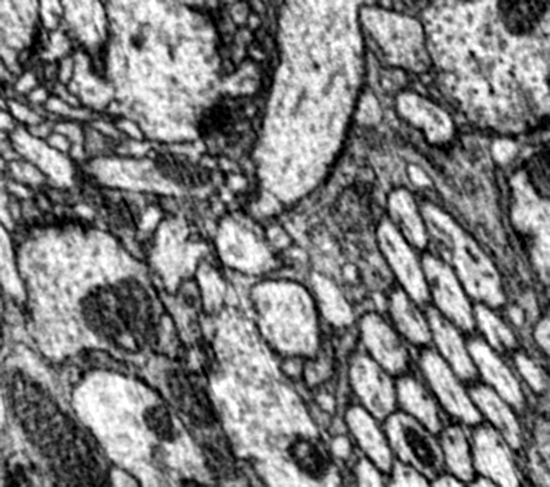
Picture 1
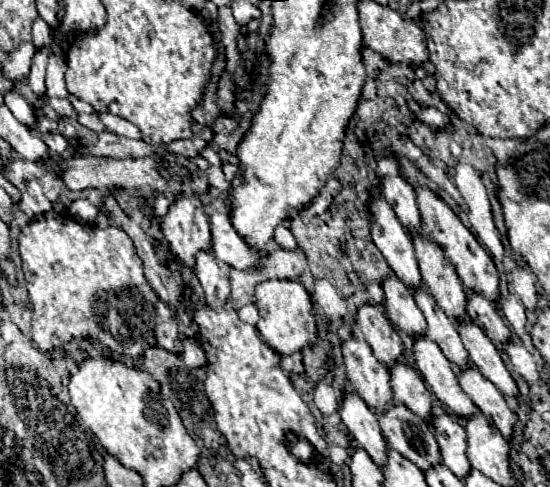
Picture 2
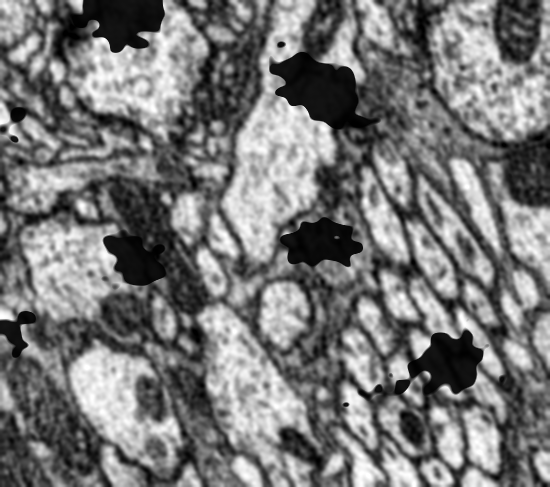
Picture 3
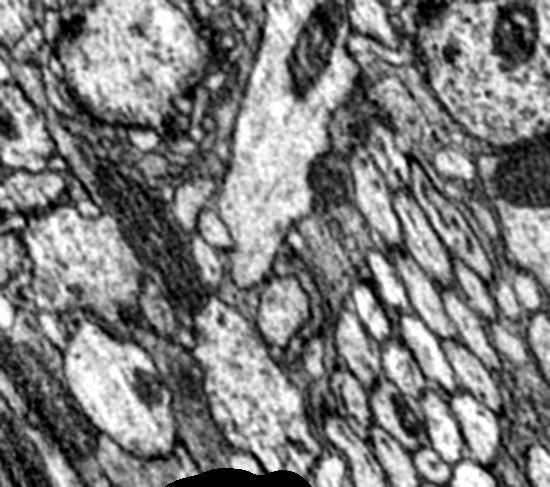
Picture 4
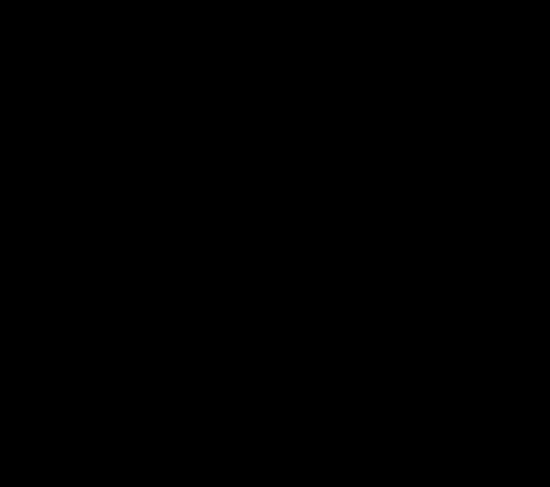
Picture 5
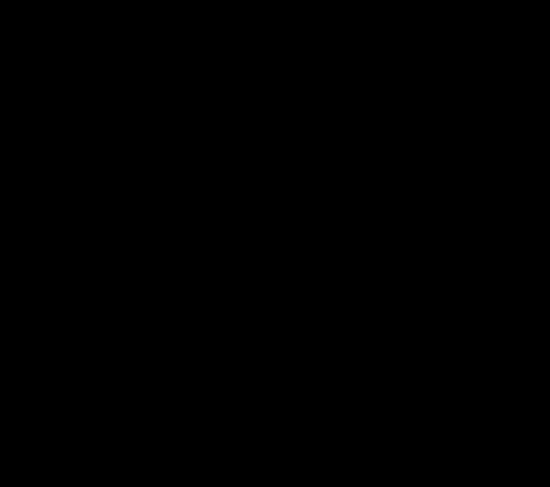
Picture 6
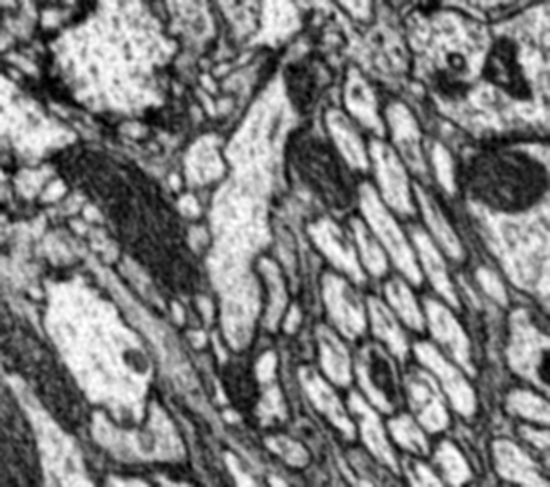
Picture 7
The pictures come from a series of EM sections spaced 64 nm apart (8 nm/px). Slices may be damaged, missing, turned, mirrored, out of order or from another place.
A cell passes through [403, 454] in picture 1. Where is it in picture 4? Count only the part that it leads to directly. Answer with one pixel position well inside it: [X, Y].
[402, 416]

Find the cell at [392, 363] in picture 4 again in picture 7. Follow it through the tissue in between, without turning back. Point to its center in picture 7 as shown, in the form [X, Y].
[383, 324]

